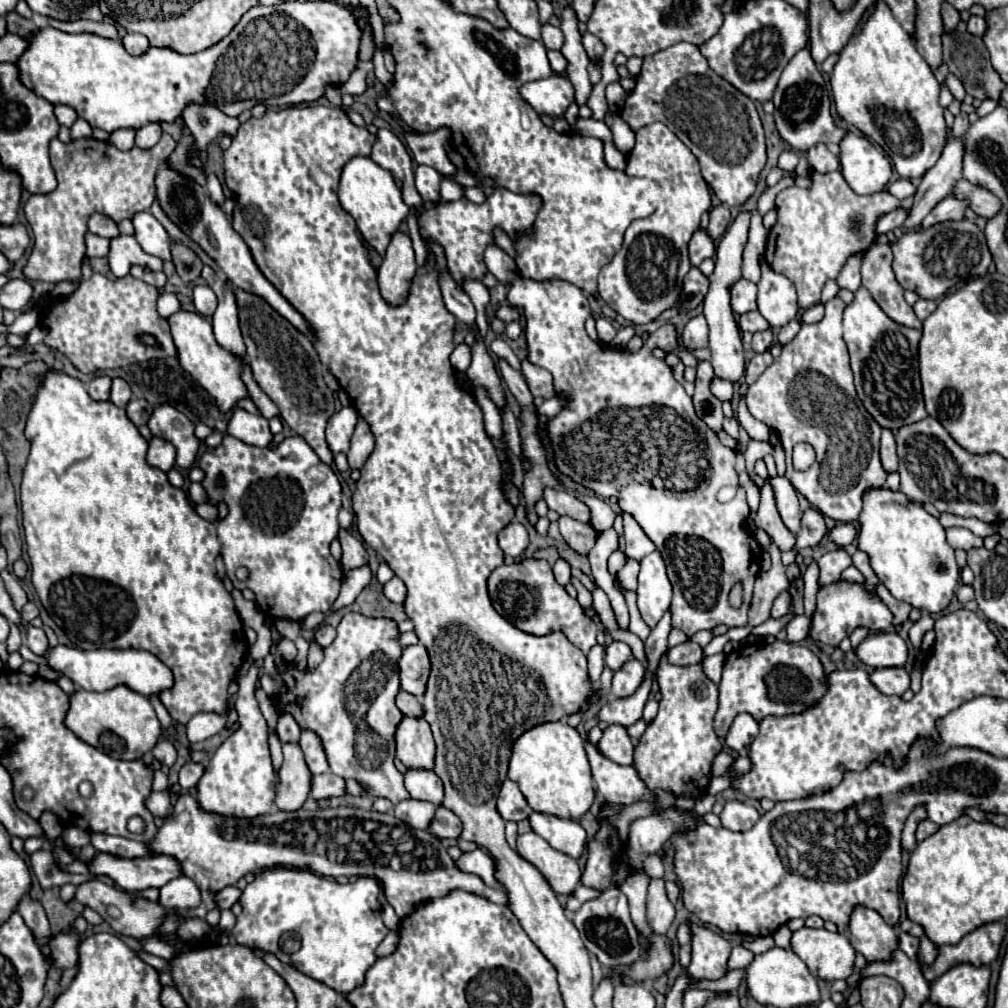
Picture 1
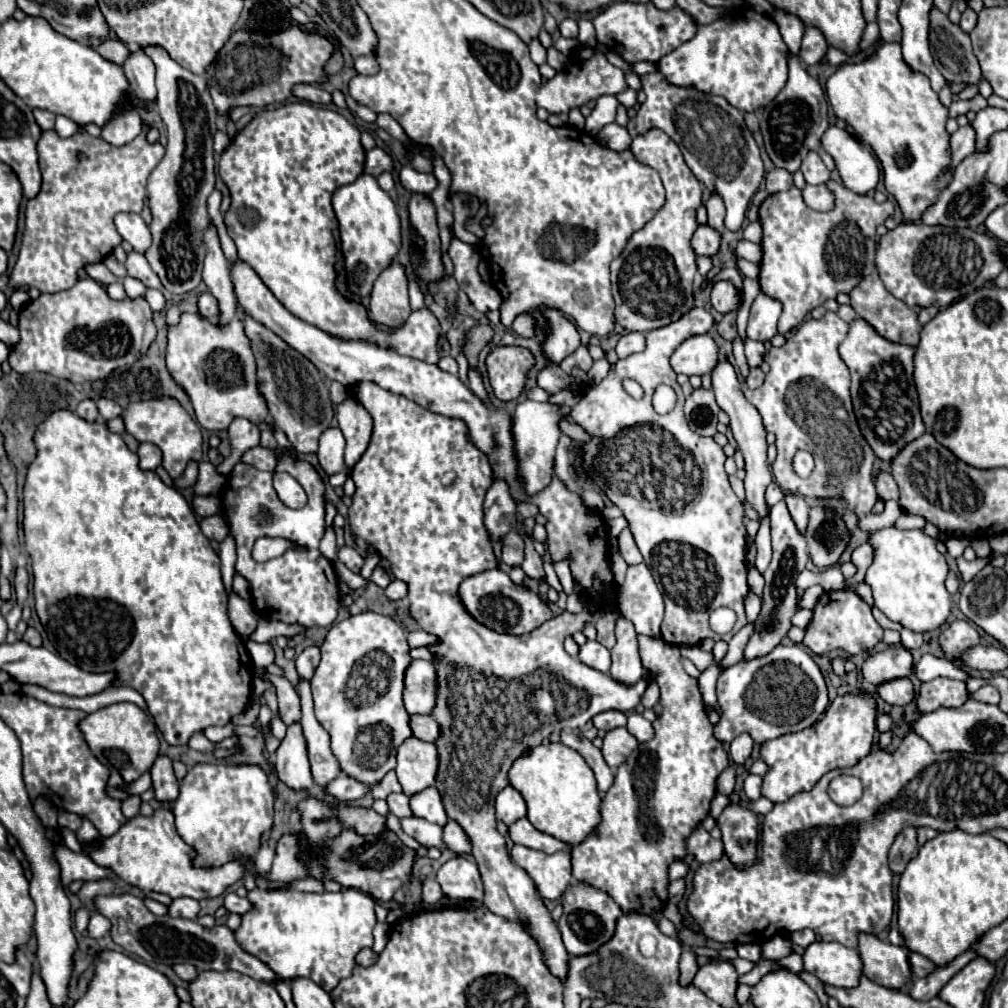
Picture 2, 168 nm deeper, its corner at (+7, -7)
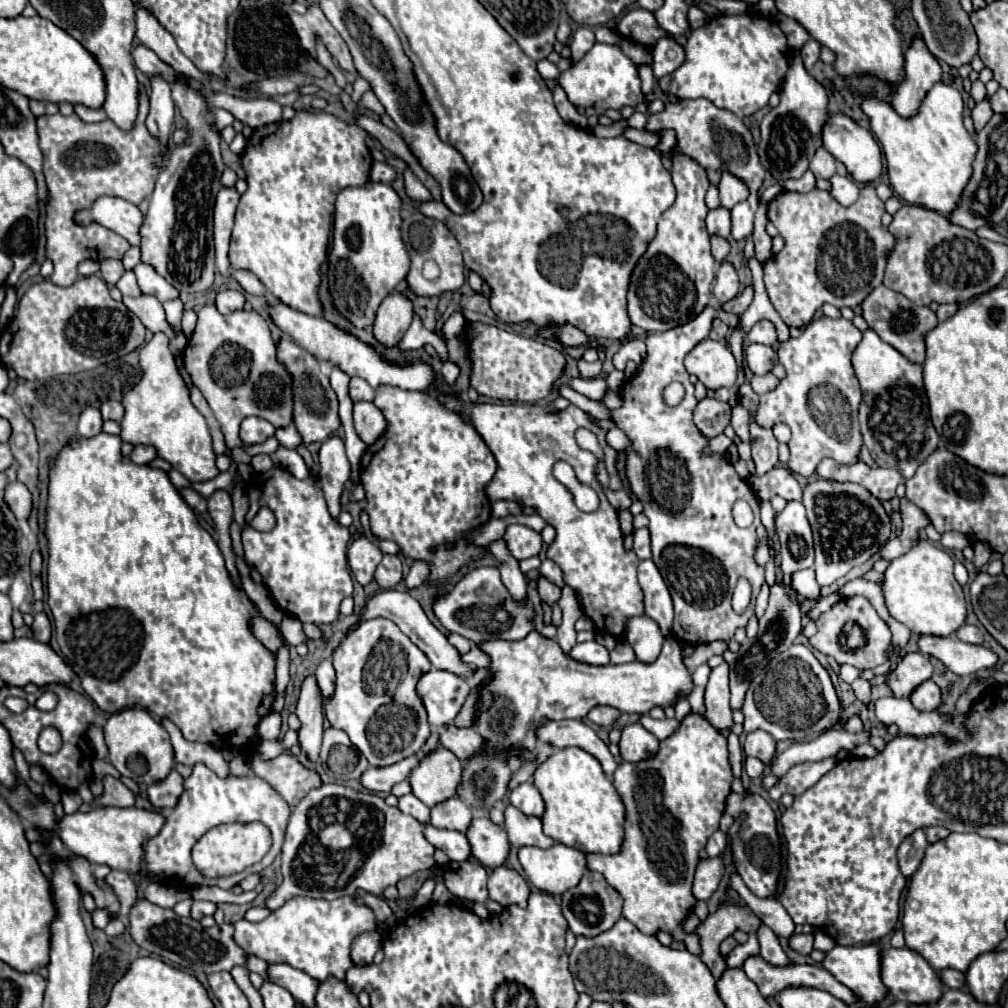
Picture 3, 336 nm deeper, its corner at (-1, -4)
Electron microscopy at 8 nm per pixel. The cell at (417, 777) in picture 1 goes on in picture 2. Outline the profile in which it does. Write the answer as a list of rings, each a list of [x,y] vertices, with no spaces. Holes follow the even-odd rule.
[[[425,788],[423,792],[411,796],[411,810],[417,818],[423,818],[423,820],[439,824],[439,826],[445,826],[449,820],[437,788]]]

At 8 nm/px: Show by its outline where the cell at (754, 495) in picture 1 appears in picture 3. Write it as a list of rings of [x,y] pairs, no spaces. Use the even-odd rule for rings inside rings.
[[[741,405],[733,407],[733,417],[731,417],[731,427],[735,429],[737,437],[749,443],[749,411]]]

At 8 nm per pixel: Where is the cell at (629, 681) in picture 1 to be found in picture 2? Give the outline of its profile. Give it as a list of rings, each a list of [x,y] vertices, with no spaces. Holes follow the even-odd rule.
[[[619,616],[615,636],[617,644],[611,648],[611,676],[615,676],[615,680],[623,680],[623,684],[635,684],[635,680],[639,680],[645,672],[639,656],[635,626],[627,618]]]

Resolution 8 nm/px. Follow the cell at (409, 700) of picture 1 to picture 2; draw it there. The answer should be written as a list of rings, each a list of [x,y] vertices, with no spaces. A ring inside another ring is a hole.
[[[411,716],[411,730],[423,742],[435,742],[439,738],[439,724],[431,716]]]

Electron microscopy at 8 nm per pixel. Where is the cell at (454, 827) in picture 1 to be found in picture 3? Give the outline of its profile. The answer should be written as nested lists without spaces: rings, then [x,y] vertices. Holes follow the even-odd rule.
[[[477,815],[471,821],[471,829],[467,829],[465,837],[471,845],[471,855],[485,867],[495,869],[507,861],[509,841],[507,833],[489,821],[485,815]]]

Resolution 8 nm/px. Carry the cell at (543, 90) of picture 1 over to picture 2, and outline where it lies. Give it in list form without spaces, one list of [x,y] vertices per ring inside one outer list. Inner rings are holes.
[[[579,48],[577,52],[583,52],[583,62],[577,62],[577,64],[571,64],[565,70],[557,72],[551,80],[547,80],[539,92],[537,92],[537,106],[549,110],[551,114],[559,114],[559,112],[569,112],[571,108],[581,108],[583,104],[587,104],[589,100],[597,100],[599,96],[605,96],[605,94],[611,94],[611,96],[617,96],[621,92],[625,92],[629,86],[627,86],[627,80],[625,80],[625,72],[621,68],[615,68],[607,58],[605,54],[601,54],[597,48]]]

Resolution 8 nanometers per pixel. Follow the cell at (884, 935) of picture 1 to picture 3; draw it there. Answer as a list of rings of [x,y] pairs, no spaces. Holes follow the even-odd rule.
[[[887,947],[881,953],[881,979],[885,983],[885,987],[889,989],[889,995],[895,997],[897,1001],[905,1001],[905,1003],[935,1003],[941,997],[941,989],[943,983],[937,975],[935,969],[931,969],[931,965],[915,951],[903,947],[903,949],[895,949],[895,947]]]

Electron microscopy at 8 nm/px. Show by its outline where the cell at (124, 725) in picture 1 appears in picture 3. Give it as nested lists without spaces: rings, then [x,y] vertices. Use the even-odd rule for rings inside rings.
[[[131,707],[131,709],[121,709],[113,713],[105,727],[105,743],[109,747],[109,759],[111,765],[123,775],[129,777],[137,783],[151,785],[155,781],[161,781],[167,777],[167,773],[173,769],[173,749],[169,741],[169,733],[163,729],[161,723],[157,723],[147,709],[141,707]]]

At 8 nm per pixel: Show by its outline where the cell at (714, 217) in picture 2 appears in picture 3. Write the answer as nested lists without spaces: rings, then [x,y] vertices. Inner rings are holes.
[[[723,173],[721,183],[719,183],[719,199],[721,199],[721,207],[731,209],[733,205],[737,205],[739,201],[743,201],[749,195],[749,189],[745,187],[745,183],[741,183],[735,175],[731,173]]]

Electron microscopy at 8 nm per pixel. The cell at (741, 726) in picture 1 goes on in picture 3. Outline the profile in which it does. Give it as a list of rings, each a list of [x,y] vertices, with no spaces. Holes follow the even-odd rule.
[[[753,731],[747,735],[743,743],[743,753],[749,757],[757,757],[763,763],[769,763],[775,755],[775,739],[765,731]]]

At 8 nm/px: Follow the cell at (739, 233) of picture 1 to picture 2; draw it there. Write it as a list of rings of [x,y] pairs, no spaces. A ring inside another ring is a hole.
[[[725,360],[719,362],[719,368],[715,368],[715,372],[711,372],[711,380],[713,380],[713,392],[715,392],[715,398],[717,398],[717,404],[721,406],[721,410],[725,410],[731,418],[731,432],[743,452],[743,458],[745,458],[745,470],[747,470],[747,476],[745,476],[745,492],[747,492],[747,500],[753,504],[753,508],[759,512],[759,518],[767,516],[767,504],[765,504],[765,488],[769,486],[769,482],[773,480],[771,476],[771,470],[769,470],[769,464],[767,464],[767,430],[761,422],[761,416],[759,412],[745,400],[743,392],[741,392],[741,382],[737,380],[737,374],[733,370],[733,366]]]

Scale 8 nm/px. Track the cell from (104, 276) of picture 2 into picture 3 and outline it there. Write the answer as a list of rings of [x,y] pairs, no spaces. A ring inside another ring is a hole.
[[[125,271],[125,275],[119,279],[117,287],[119,287],[119,291],[121,291],[123,295],[131,295],[131,297],[139,297],[139,295],[141,295],[141,289],[137,287],[135,273],[133,273],[133,271]]]

